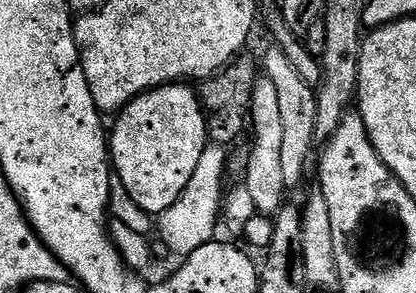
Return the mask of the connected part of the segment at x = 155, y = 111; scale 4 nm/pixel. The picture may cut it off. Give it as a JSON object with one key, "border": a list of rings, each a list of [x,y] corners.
{"border":[[[184,82],[163,84],[160,88],[143,92],[120,109],[116,124],[110,128],[110,159],[115,179],[119,187],[120,184],[124,187],[123,195],[132,198],[149,216],[159,218],[178,202],[209,143],[208,118],[197,89]]]}

